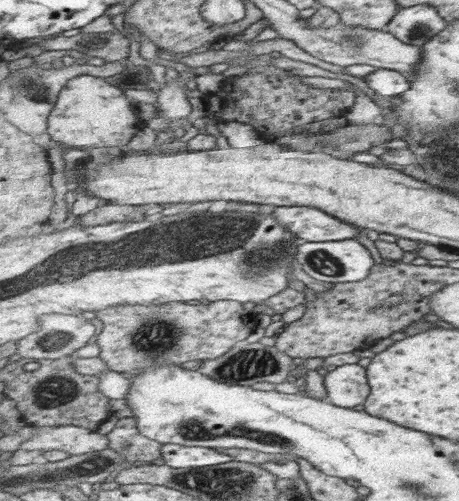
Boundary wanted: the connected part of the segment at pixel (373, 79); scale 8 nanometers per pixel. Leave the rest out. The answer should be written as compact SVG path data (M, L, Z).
M376 69L363 79L362 87L383 97L397 98L412 86L412 79L400 71Z

